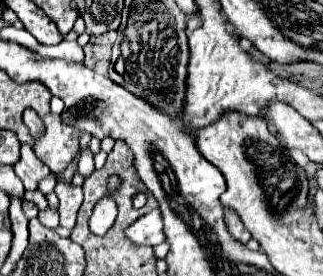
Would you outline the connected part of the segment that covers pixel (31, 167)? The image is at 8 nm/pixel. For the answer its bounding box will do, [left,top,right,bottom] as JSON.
[17,144,51,190]

